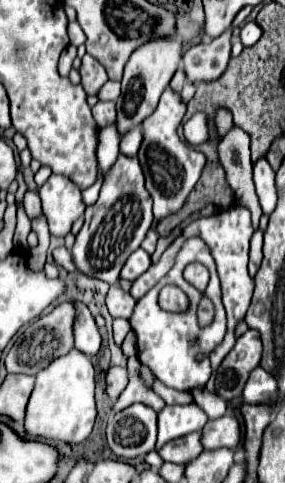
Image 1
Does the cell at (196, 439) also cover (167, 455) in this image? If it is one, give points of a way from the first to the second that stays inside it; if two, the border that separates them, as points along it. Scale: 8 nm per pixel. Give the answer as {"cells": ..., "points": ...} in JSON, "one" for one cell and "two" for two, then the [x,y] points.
{"cells":"one","points":[[184,452]]}

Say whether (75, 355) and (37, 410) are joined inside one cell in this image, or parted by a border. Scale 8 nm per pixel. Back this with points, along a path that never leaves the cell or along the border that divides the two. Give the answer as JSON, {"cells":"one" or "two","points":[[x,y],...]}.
{"cells":"one","points":[[64,383]]}

